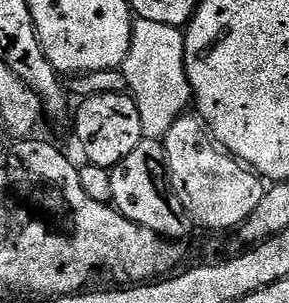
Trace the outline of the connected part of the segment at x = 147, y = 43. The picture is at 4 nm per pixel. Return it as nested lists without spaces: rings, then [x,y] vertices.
[[[135,18],[130,48],[120,70],[122,76],[126,78],[129,94],[140,109],[140,125],[143,136],[148,139],[165,140],[168,129],[172,129],[172,125],[180,116],[187,114],[189,107],[186,106],[191,106],[192,103],[189,75],[186,72],[185,34],[172,25],[160,25],[160,21]]]

